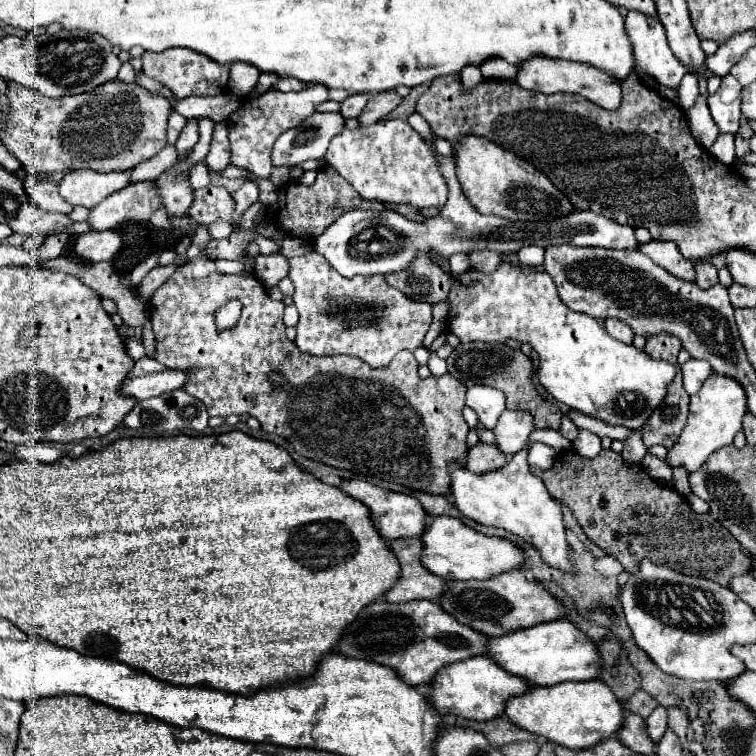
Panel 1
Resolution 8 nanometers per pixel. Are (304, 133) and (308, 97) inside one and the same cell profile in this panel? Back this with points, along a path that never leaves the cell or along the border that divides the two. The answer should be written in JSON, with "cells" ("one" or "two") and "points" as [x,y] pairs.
{"cells":"two","points":[[272,166],[271,152],[277,138],[283,132],[302,124],[309,116],[318,113]]}

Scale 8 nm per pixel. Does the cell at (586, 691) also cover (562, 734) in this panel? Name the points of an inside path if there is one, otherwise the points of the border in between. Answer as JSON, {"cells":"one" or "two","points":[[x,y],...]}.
{"cells":"one","points":[[578,712]]}

